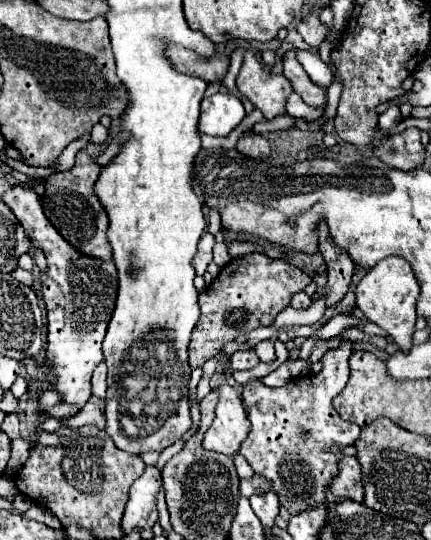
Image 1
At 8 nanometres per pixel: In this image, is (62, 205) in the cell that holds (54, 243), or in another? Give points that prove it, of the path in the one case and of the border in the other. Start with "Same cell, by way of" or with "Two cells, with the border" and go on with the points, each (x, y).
Two cells, with the border (40, 198), (46, 218), (73, 247), (78, 248), (81, 253), (95, 256), (97, 259), (113, 259)

